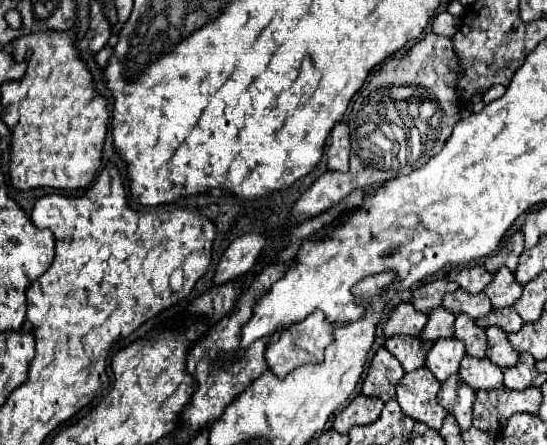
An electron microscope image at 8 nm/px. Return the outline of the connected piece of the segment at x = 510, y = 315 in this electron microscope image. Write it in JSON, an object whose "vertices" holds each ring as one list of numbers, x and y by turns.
{"vertices":[[504,307,504,309,494,309,492,313,488,313,486,317,482,317,480,321,476,321,480,327,490,327,490,325,498,325,498,327,502,327,504,331,518,331,522,325,524,325,524,321,522,321,522,317,516,313,516,309,514,307]]}

